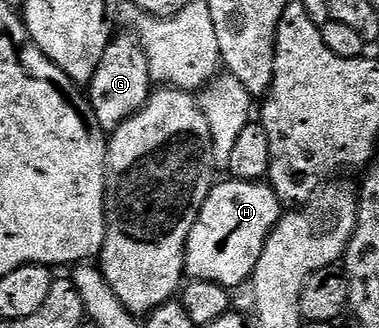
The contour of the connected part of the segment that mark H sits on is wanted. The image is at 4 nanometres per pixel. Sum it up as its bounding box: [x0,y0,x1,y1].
[184,178,282,290]

